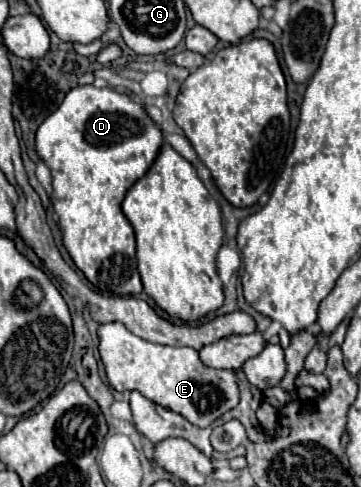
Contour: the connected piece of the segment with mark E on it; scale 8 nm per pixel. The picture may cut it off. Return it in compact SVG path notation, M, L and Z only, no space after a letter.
M112 322L102 324L100 336L100 358L106 368L108 382L118 392L138 390L142 396L154 404L168 408L198 428L210 426L214 420L222 418L228 410L236 408L240 402L240 390L236 384L236 374L232 370L210 370L200 360L194 348L178 348L152 344L134 336L124 324Z

